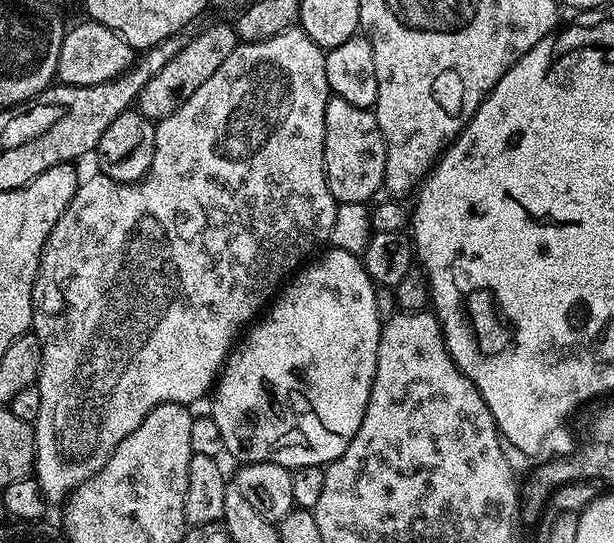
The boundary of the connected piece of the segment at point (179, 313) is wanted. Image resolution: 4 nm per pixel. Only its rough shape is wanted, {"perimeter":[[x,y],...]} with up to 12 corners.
{"perimeter":[[242,42],[32,292],[47,503],[330,242],[325,53]]}

